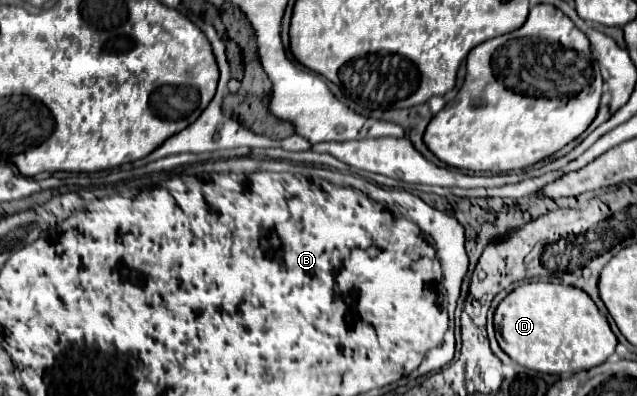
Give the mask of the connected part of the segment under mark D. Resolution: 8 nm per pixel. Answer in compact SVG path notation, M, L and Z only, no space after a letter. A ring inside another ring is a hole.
M526 283L516 287L496 309L494 327L498 343L506 355L510 355L518 365L538 371L538 373L578 373L580 369L590 369L602 365L616 349L618 341L612 333L608 319L598 311L588 293L578 287L566 287L558 283Z

